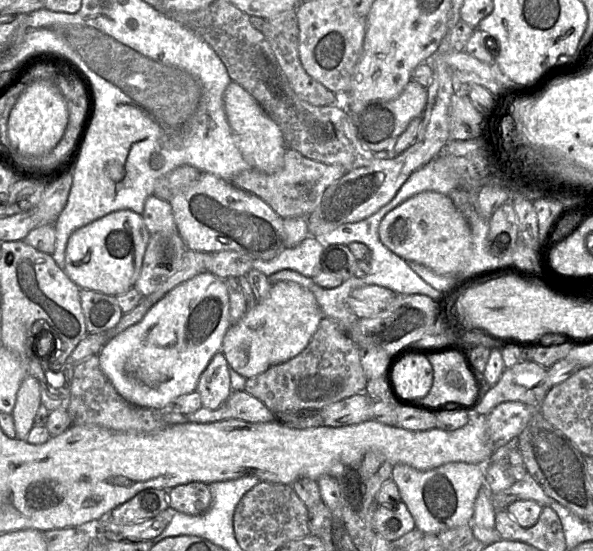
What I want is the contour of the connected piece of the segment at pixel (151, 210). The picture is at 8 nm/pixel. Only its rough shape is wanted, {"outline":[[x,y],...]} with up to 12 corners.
{"outline":[[149,196],[141,214],[149,234],[178,233],[170,203]]}

